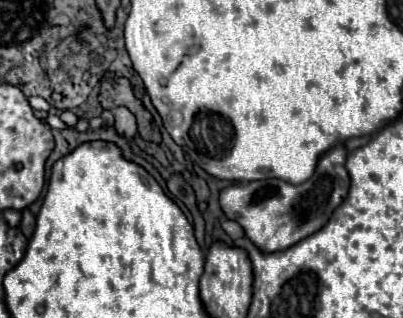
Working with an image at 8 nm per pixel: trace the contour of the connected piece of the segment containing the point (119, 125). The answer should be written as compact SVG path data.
M118 107L114 111L114 117L116 117L116 123L114 123L116 133L126 139L134 139L134 135L138 133L138 125L136 125L134 115L126 107Z

